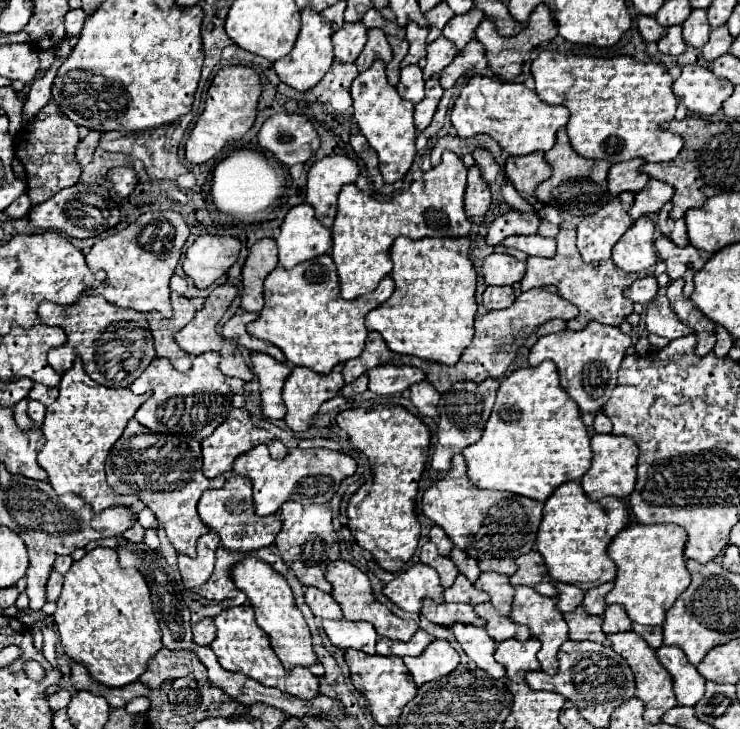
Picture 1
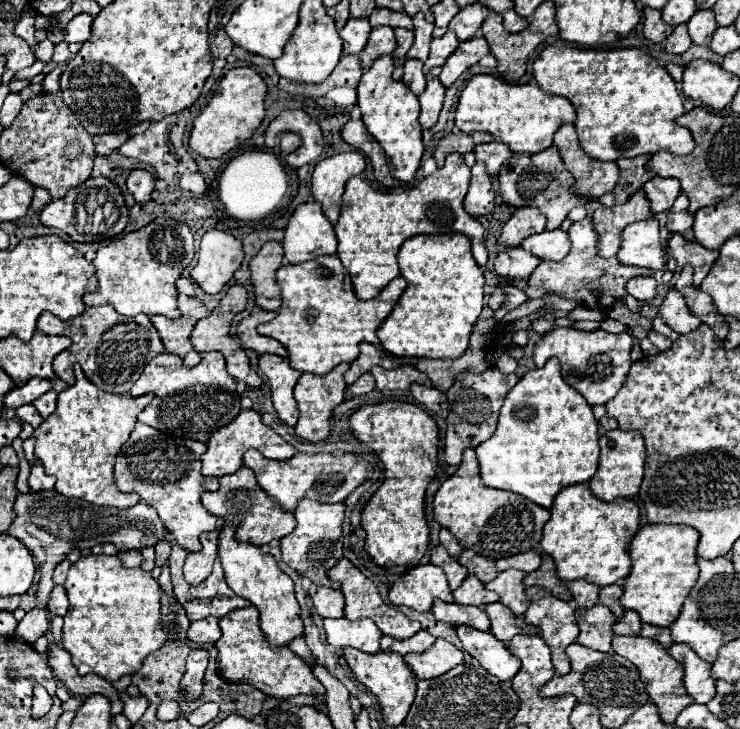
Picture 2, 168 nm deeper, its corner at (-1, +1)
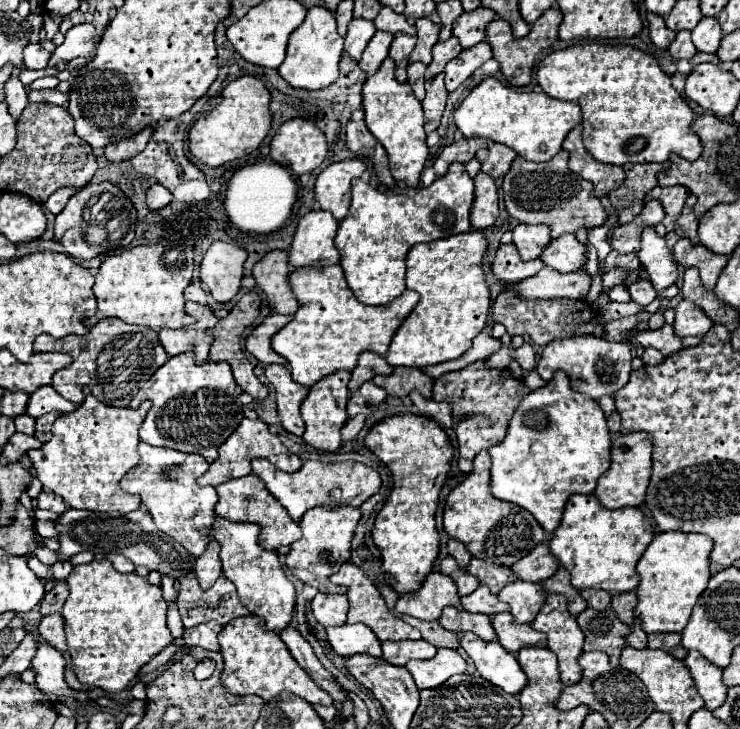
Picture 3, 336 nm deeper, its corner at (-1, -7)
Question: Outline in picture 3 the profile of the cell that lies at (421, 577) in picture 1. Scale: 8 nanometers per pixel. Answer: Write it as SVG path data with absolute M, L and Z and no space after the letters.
M434 571L426 575L420 589L398 597L396 611L422 621L436 621L446 605L462 609L454 581L448 575Z

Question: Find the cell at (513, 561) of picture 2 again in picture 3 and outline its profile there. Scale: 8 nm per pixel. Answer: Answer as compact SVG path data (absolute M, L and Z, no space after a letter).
M548 543L536 545L536 549L532 549L532 553L528 553L526 557L522 557L518 563L512 565L514 575L520 581L534 581L534 583L540 583L540 581L552 577L552 573L556 573L556 569L558 569L558 561L556 561L556 557L552 557Z

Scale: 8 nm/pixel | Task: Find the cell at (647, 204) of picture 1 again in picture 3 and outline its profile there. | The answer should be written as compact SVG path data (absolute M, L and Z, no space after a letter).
M674 185L674 187L654 187L648 193L648 197L660 201L666 215L676 217L676 215L680 215L680 211L684 207L684 201L688 197L688 189L682 187L682 185Z

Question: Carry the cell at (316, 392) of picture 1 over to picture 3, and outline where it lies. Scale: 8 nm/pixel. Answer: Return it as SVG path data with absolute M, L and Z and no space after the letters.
M336 371L328 377L322 377L316 385L310 387L300 411L302 411L302 419L306 423L306 431L302 435L302 439L318 449L318 451L336 451L342 443L340 437L340 429L346 423L348 415L346 415L346 403L348 403L348 381L350 381L350 373L348 371Z

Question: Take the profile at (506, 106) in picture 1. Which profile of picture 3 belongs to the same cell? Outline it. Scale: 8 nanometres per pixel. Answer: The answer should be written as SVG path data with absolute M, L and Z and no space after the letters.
M492 77L476 85L454 113L454 123L464 137L484 137L508 145L528 161L550 161L562 149L568 131L580 121L582 113L576 103L552 99L544 92L520 93Z

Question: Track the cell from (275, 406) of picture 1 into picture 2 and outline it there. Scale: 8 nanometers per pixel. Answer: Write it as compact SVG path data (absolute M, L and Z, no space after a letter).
M262 355L260 371L270 381L272 401L278 411L278 417L286 425L294 427L298 421L298 407L296 407L296 399L294 399L292 391L294 391L294 385L302 373L292 369L286 357L278 357L278 355Z

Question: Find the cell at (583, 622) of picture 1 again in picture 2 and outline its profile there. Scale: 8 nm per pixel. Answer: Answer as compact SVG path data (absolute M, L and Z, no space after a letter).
M594 605L592 609L586 609L584 613L576 615L576 621L580 625L578 643L596 651L614 653L612 651L612 625L618 621L612 611L606 605Z

